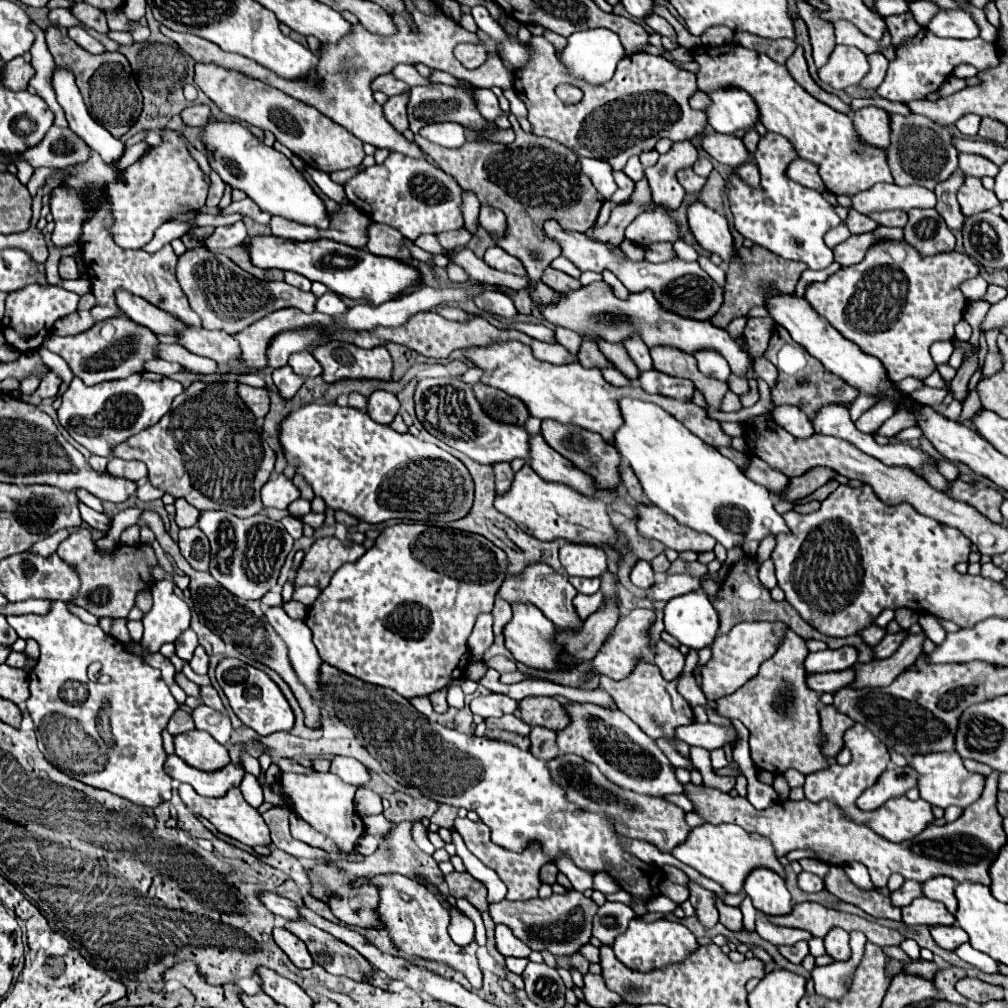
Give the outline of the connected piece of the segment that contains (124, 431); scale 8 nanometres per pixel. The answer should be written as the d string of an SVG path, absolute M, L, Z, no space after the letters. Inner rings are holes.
M142 371L126 379L104 381L92 387L74 377L62 395L58 421L70 433L70 437L90 453L106 457L114 445L126 441L146 427L152 427L162 415L166 415L170 411L172 399L180 393L184 393L182 383L150 371Z

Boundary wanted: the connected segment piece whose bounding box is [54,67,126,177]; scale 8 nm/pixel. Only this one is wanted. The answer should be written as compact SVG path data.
M56 67L54 71L54 91L56 91L56 99L62 105L68 125L70 129L84 139L84 143L92 149L98 151L98 155L104 159L104 163L108 163L112 167L112 171L118 175L124 175L122 169L116 167L116 161L120 159L120 155L124 153L126 145L122 139L112 137L110 131L106 131L104 127L100 127L88 113L82 95L74 83L74 75L68 69Z

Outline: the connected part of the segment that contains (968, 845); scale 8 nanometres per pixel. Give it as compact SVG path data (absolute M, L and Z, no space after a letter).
M992 771L986 779L986 787L982 797L964 809L960 819L954 823L946 823L942 827L928 827L916 839L908 839L904 843L892 843L864 825L856 825L846 819L842 811L830 801L810 803L802 801L778 801L768 809L756 809L746 797L730 797L718 789L710 789L704 785L686 783L684 795L692 801L694 811L708 823L736 823L748 833L758 833L770 839L778 857L786 855L792 849L810 849L828 865L846 865L852 861L860 861L868 867L872 883L876 887L884 887L892 873L900 873L904 879L926 881L932 875L948 875L956 881L978 881L990 885L988 867L992 859L996 859L1000 847L1006 843L1002 815L996 811L996 795L998 795L998 779L1000 771Z

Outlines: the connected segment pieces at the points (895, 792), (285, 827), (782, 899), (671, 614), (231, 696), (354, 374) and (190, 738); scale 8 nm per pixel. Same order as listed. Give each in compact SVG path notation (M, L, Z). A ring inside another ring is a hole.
M912 765L892 767L886 769L878 777L878 781L858 797L856 805L864 811L878 809L884 801L892 797L904 797L914 787L916 787L916 771L912 771Z
M278 805L278 807L272 807L272 809L262 815L264 821L270 827L270 835L272 835L274 845L297 859L311 858L318 861L329 860L331 858L330 854L325 851L320 851L320 849L314 849L310 845L304 845L303 842L291 836L289 827L290 813L291 811L288 807L280 807Z
M766 867L752 869L744 881L744 891L754 907L766 915L786 915L792 911L790 891L776 871L768 871Z
M702 591L678 595L664 607L666 631L682 645L702 649L718 633L718 613Z
M222 659L216 667L216 681L222 685L234 713L240 721L252 727L258 735L268 735L274 731L290 731L294 727L294 711L280 691L280 687L260 669L240 661L240 659Z
M332 339L312 349L312 355L322 365L322 377L326 383L338 379L390 379L392 357L386 347L362 349L354 343Z
M200 729L174 735L174 749L180 759L200 771L216 771L230 761L228 749Z

